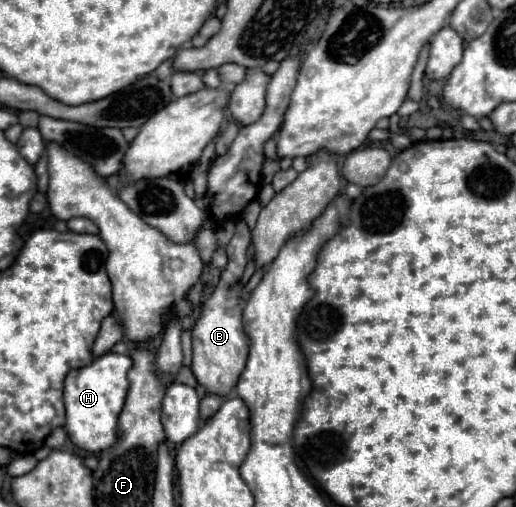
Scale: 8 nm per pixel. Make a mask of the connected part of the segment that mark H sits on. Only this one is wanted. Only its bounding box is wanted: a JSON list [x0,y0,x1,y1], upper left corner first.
[64,354,130,452]

